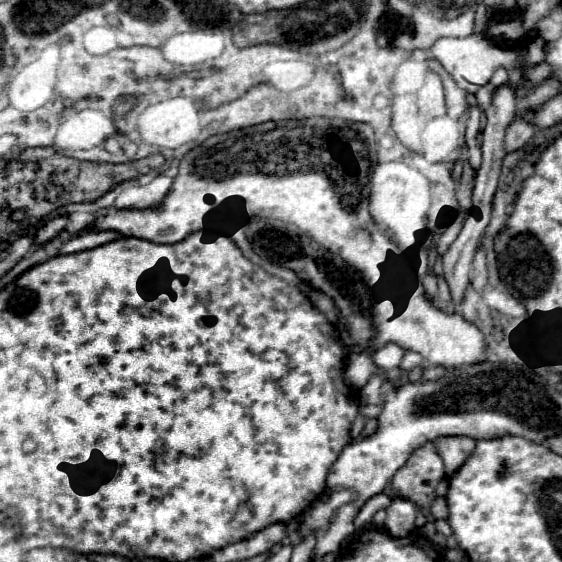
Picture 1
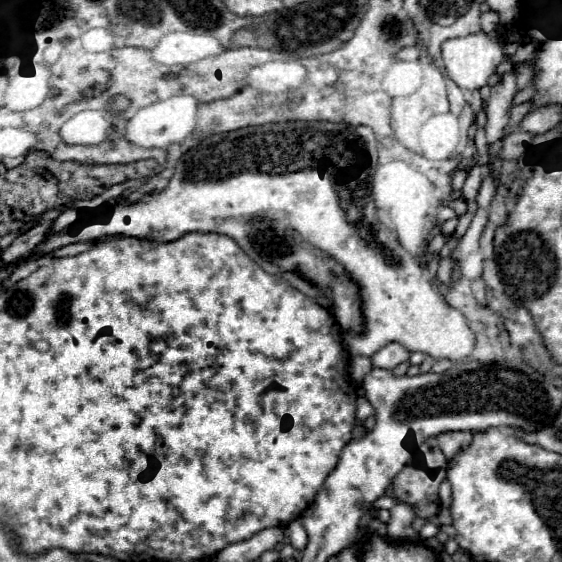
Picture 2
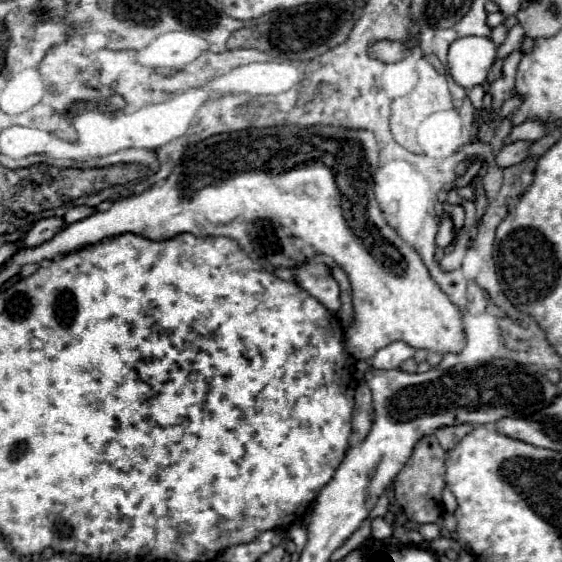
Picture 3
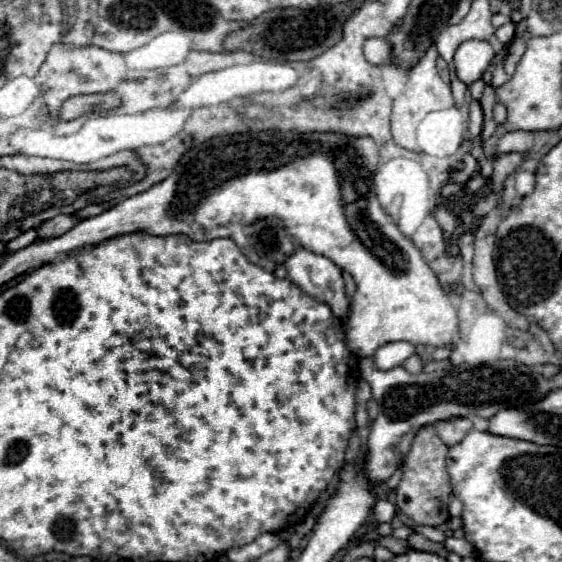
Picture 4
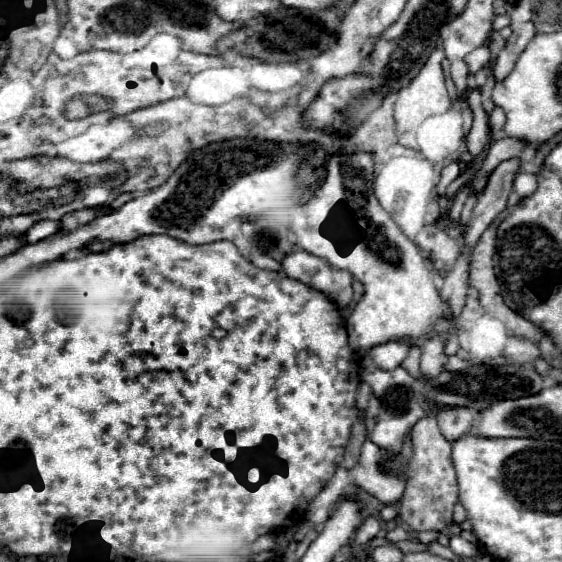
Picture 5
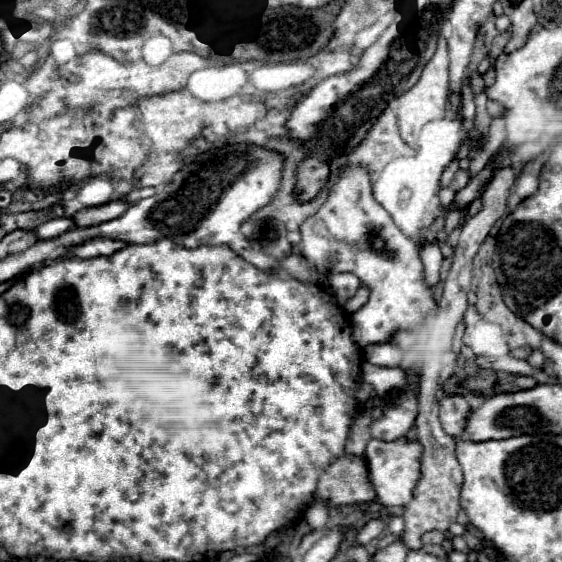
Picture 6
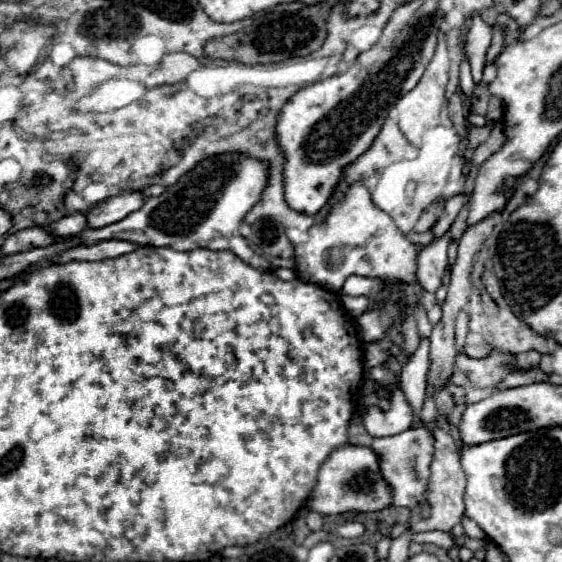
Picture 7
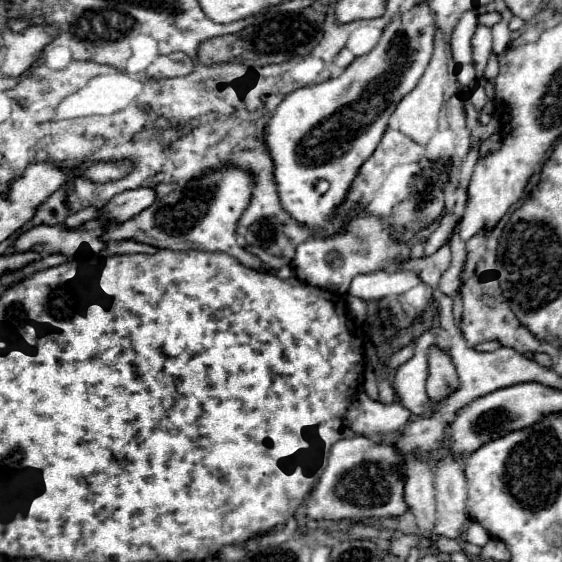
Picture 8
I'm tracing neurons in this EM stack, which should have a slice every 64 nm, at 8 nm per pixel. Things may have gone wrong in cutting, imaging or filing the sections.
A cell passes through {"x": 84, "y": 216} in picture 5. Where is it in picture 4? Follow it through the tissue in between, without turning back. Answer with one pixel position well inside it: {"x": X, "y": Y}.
{"x": 60, "y": 225}

